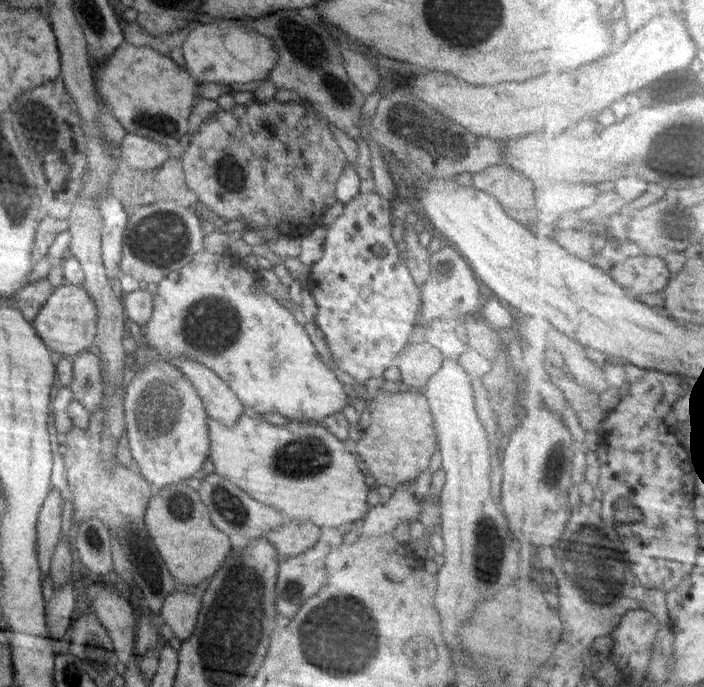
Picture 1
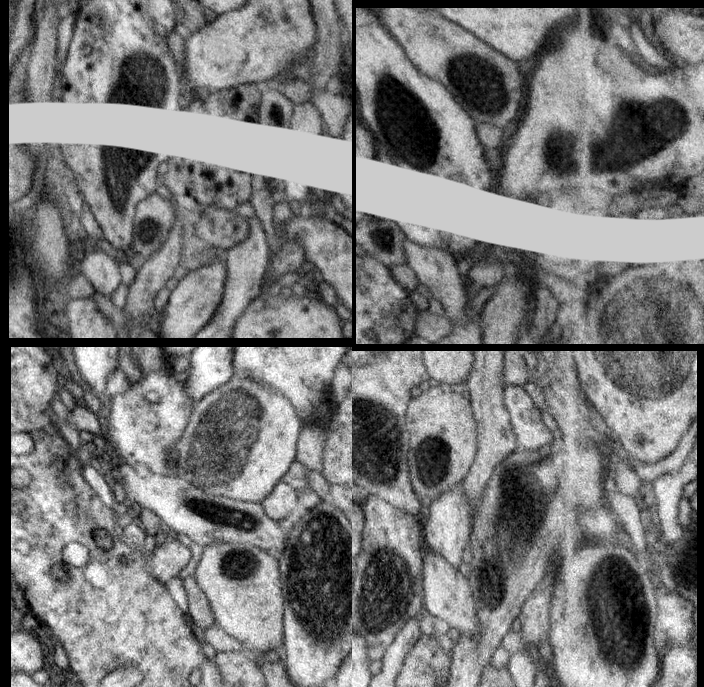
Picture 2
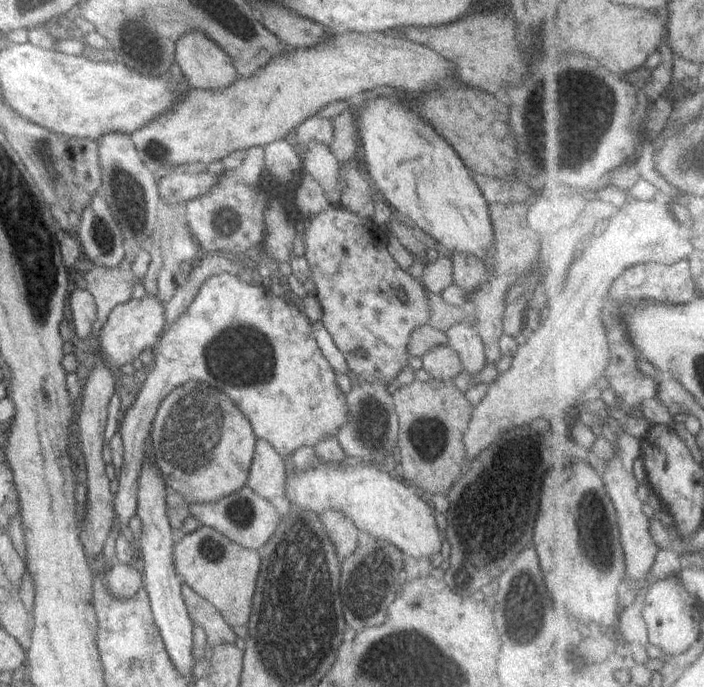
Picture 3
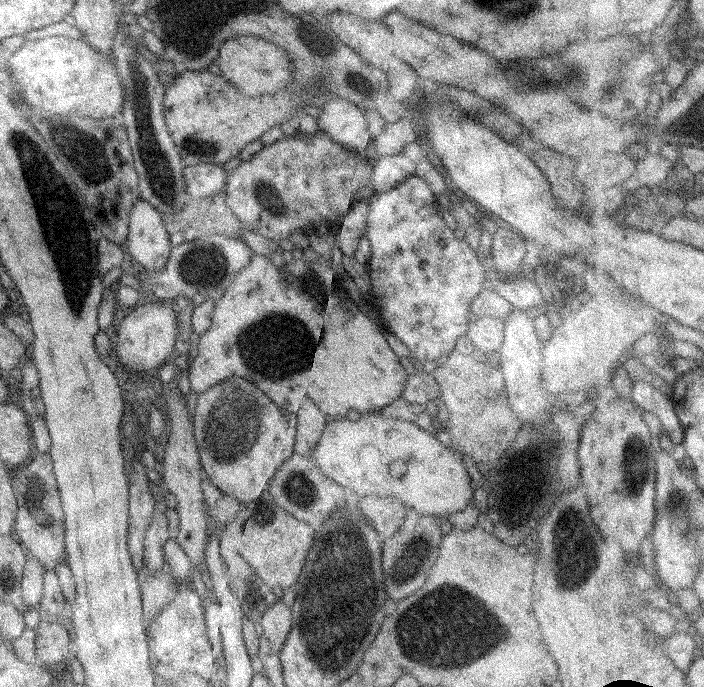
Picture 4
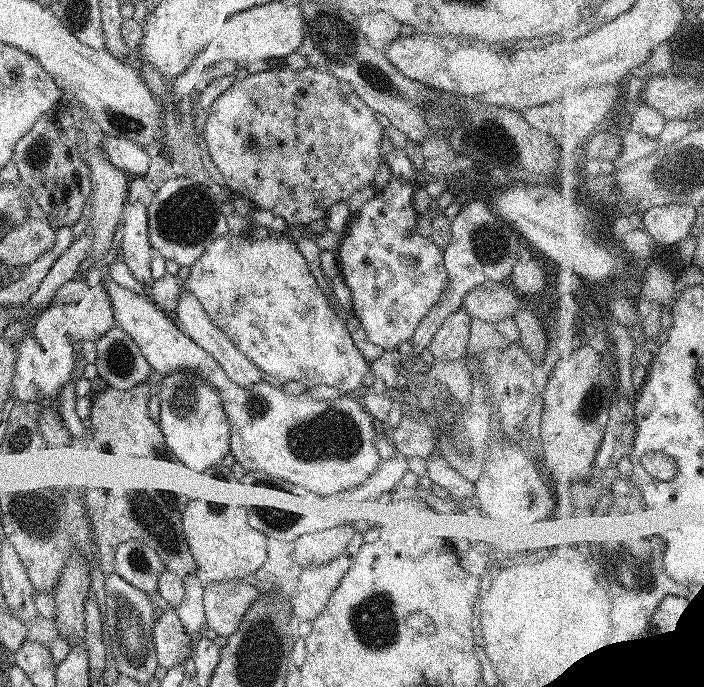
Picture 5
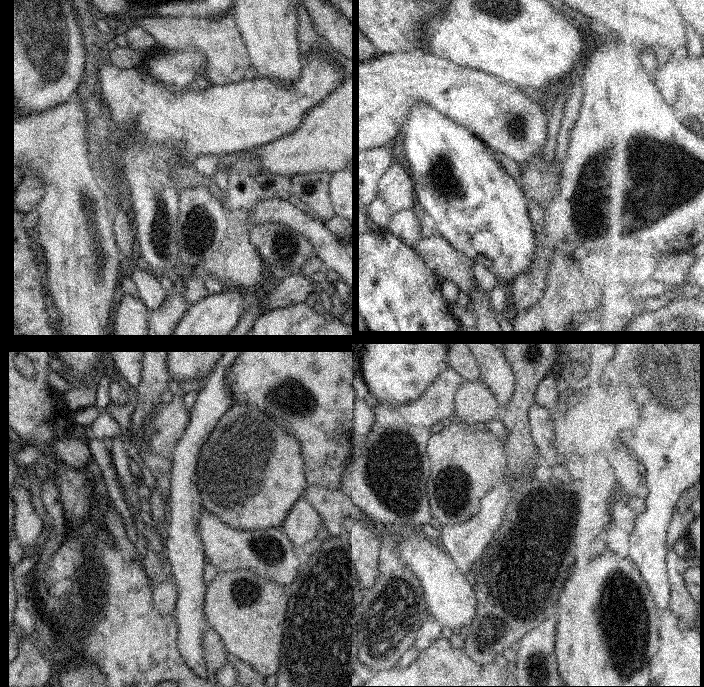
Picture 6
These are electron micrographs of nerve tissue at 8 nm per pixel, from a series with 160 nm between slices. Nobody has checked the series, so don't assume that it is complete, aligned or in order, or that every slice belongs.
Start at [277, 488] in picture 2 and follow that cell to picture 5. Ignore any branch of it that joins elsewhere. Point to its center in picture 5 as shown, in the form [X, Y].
[190, 312]

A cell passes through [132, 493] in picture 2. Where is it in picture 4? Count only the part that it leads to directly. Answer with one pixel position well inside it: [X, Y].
[309, 496]

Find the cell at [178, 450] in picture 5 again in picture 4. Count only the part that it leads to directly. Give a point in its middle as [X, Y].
[244, 442]

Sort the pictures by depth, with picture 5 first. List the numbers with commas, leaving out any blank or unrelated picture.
5, 1, 4, 3, 6, 2

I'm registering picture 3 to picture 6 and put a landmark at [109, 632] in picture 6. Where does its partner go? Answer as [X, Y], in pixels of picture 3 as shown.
[81, 600]

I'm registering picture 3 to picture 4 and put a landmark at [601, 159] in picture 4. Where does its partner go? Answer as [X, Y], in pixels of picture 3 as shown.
[559, 202]

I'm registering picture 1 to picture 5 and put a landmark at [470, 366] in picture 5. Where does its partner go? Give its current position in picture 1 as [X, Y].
[438, 401]

